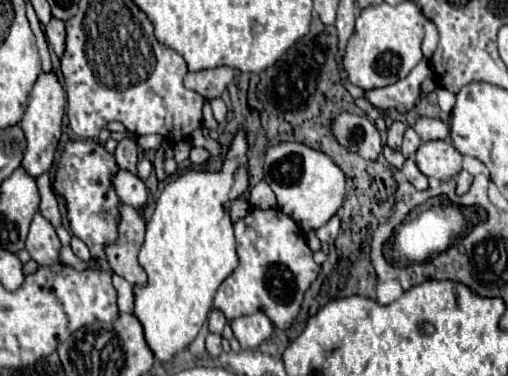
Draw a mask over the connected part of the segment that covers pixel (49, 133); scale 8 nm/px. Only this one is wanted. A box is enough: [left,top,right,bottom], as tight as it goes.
[21,71,65,177]

